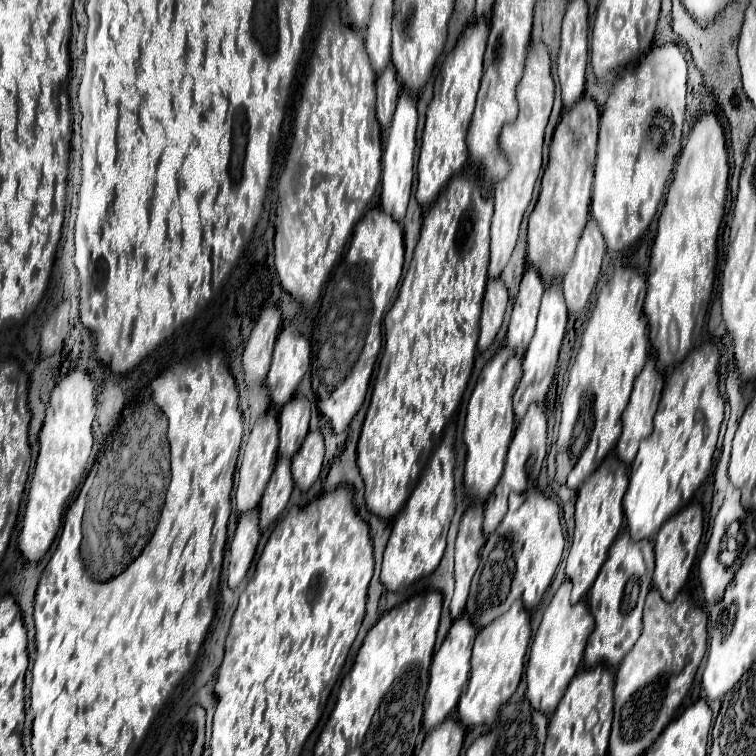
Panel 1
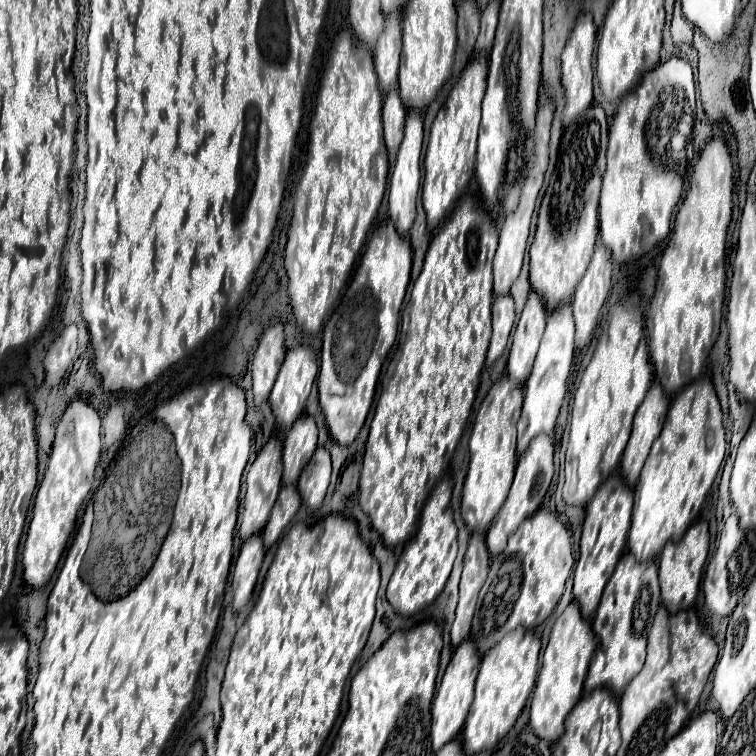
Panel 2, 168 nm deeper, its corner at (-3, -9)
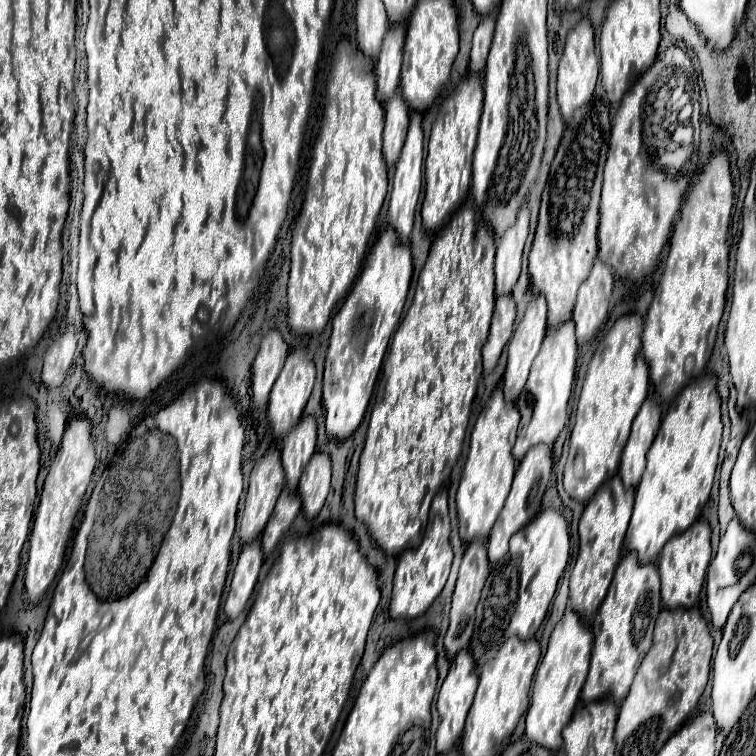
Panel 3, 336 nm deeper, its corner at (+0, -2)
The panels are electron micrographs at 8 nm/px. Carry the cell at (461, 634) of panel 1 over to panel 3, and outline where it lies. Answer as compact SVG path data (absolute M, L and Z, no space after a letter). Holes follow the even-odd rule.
M467 649L459 651L459 655L455 655L455 659L451 661L449 673L437 693L437 711L439 711L439 721L441 721L439 729L437 729L437 751L439 753L455 747L455 743L459 741L459 737L463 733L465 717L471 707L471 701L473 701L473 695L477 689L477 681L479 681L475 669L477 669L477 665L475 665L475 659L471 657L471 653Z

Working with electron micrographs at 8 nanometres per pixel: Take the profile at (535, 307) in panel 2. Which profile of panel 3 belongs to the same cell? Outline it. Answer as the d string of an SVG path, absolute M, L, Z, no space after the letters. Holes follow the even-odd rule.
M535 295L529 301L525 315L515 327L513 337L507 345L509 363L503 377L503 389L507 401L515 401L523 391L531 363L539 353L545 331L547 331L547 303L543 295Z

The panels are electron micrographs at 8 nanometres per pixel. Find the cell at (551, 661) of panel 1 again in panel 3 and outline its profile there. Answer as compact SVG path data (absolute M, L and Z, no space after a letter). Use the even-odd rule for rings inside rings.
M567 609L563 619L555 625L549 637L547 653L535 671L531 703L527 709L527 723L525 723L525 737L531 739L533 743L539 743L551 751L557 751L561 747L563 743L561 729L569 723L575 711L579 691L587 677L591 647L593 647L591 629L579 619L579 615L573 609Z

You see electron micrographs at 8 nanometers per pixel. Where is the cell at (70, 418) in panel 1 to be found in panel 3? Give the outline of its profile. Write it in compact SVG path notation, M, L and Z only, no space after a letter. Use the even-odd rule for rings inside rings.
M75 417L67 423L61 445L57 449L57 455L53 459L53 465L49 467L47 479L43 483L39 507L35 513L33 529L29 535L29 559L25 565L25 589L31 601L39 601L45 589L55 579L65 547L73 529L75 515L81 507L81 499L87 491L87 485L91 481L91 475L95 471L95 451L91 443L91 419L89 417Z

